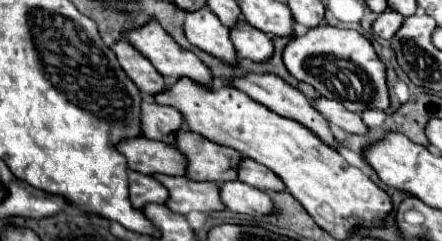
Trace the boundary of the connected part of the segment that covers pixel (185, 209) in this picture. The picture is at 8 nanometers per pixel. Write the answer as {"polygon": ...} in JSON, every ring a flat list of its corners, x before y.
{"polygon":[[154,175,168,191,170,197,166,207,176,213,190,213,190,211,222,211,224,203,220,201,220,189,216,183,198,183,188,177,168,177,168,175]]}

